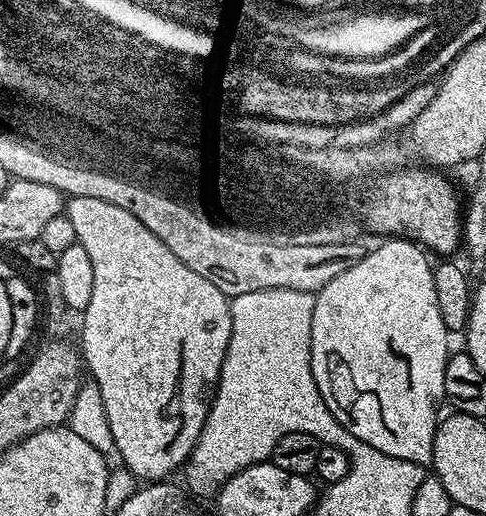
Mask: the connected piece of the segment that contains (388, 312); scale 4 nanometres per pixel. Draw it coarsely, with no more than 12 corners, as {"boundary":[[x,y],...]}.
{"boundary":[[390,237],[322,290],[311,376],[345,432],[428,467],[451,333]]}

